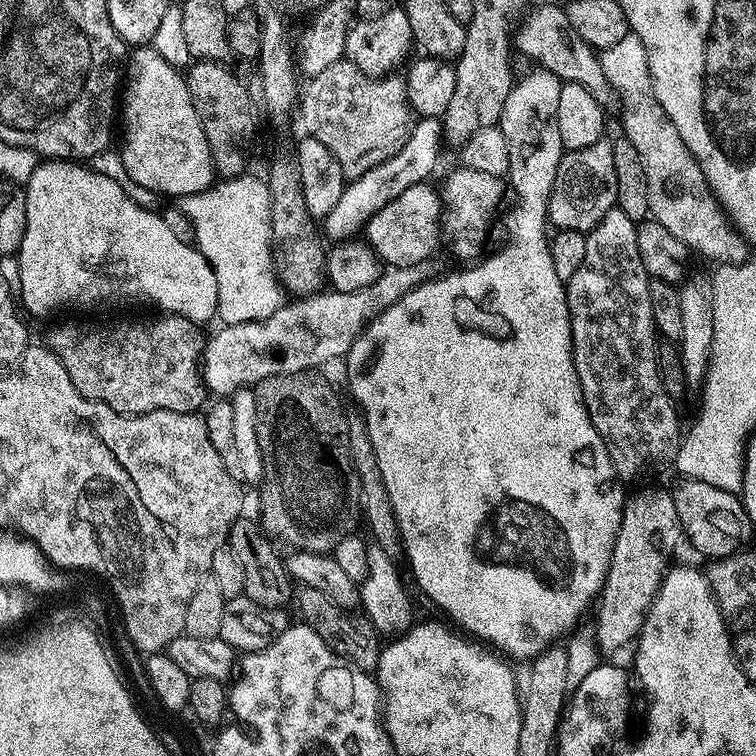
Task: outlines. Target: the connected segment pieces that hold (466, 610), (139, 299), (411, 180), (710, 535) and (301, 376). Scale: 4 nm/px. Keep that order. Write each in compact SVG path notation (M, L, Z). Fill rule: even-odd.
M536 66L533 69L513 83L498 125L506 138L508 151L506 180L520 199L508 220L508 228L512 231L508 245L501 252L485 255L479 262L465 267L468 268L465 272L445 274L398 298L390 310L369 322L346 357L348 388L364 411L362 418L368 427L370 442L374 442L378 470L382 470L382 482L386 482L386 494L390 494L390 506L394 506L398 518L402 552L408 555L417 586L453 620L453 625L461 624L469 637L499 650L505 657L517 656L526 662L553 647L560 639L563 641L585 619L584 611L593 607L606 582L626 499L625 485L617 476L610 454L598 430L591 424L583 402L582 386L572 361L571 318L565 281L560 280L554 270L548 249L550 240L546 232L544 236L544 228L549 227L548 199L554 174L566 151L562 138L558 138L558 94L562 82L544 68Z
M48 158L40 162L30 174L24 197L26 198L26 234L22 238L22 246L18 253L21 268L21 290L18 293L18 300L25 313L28 311L32 316L48 316L51 312L62 311L63 308L88 308L91 304L153 304L154 307L160 308L156 310L161 313L184 316L201 326L207 325L207 320L217 315L218 282L210 262L196 246L174 238L174 233L171 232L170 226L166 226L160 212L151 212L138 206L137 202L132 202L122 190L122 186L107 173L95 172L84 162Z
M436 118L417 119L398 154L366 170L366 174L358 179L345 183L342 198L338 198L334 210L330 210L330 214L323 217L323 235L329 241L332 239L332 242L347 242L359 237L365 231L368 219L378 214L382 206L394 202L394 198L398 198L398 194L403 194L405 190L410 190L410 186L418 186L429 179L428 175L436 168L436 155L440 152L440 144L442 145L441 121Z
M687 478L672 492L674 507L677 510L681 533L707 558L728 556L741 549L745 543L744 531L750 528L744 514L743 499L737 493L718 490L710 482L698 482Z
M316 370L295 372L294 374L282 374L274 378L266 378L255 385L257 440L264 459L264 477L258 484L258 490L260 490L260 516L258 515L258 523L273 541L279 542L281 545L283 545L282 543L289 544L289 549L297 552L322 552L328 554L336 549L338 542L342 542L342 538L353 535L359 529L356 528L359 524L361 527L362 513L360 511L360 483L358 482L358 474L352 465L350 446L348 445L349 417L347 415L344 416L344 408L340 405L340 400L336 397L335 390L320 375L321 373Z

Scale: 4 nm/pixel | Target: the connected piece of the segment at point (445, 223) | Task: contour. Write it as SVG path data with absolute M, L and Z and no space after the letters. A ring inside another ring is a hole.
M463 166L457 168L457 172L449 174L448 181L442 187L442 240L445 245L452 247L458 259L472 262L485 251L484 243L492 228L492 211L499 206L504 188L506 192L506 184L501 177L482 174L482 170L470 170Z

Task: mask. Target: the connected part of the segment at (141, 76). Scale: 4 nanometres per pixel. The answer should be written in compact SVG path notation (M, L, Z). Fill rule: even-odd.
M150 46L133 47L127 57L126 79L122 84L122 120L123 116L124 141L120 144L119 163L139 186L160 192L165 198L198 194L212 187L214 169L210 146L194 110L194 102L188 98L188 81L181 69L170 66L170 62Z

